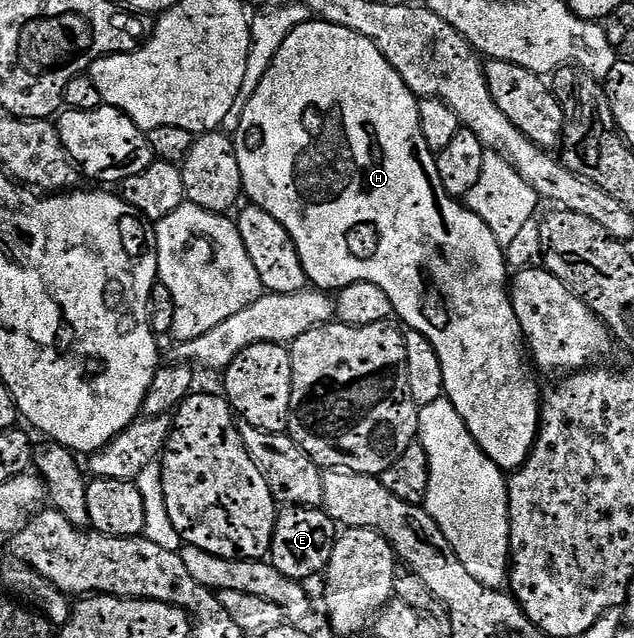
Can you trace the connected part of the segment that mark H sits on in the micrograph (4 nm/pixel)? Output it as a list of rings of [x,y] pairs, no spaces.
[[[313,18],[307,24],[297,26],[297,30],[289,33],[285,42],[279,45],[265,78],[261,78],[261,86],[257,86],[257,94],[249,98],[249,106],[242,108],[238,116],[239,129],[233,132],[233,143],[237,166],[241,166],[246,199],[271,214],[292,236],[308,281],[319,290],[340,290],[353,283],[372,283],[373,286],[380,287],[388,295],[394,315],[398,318],[400,316],[408,324],[406,327],[410,331],[425,334],[433,350],[437,350],[437,358],[441,358],[441,374],[445,374],[443,391],[446,399],[451,400],[457,414],[461,414],[477,446],[481,446],[481,450],[497,467],[504,470],[520,468],[529,458],[535,439],[539,436],[541,388],[539,392],[534,378],[531,377],[532,369],[525,359],[525,344],[521,339],[517,314],[513,314],[509,267],[504,248],[497,242],[493,230],[489,230],[489,226],[481,222],[481,218],[477,218],[477,214],[473,214],[466,203],[450,196],[445,186],[441,186],[441,174],[437,174],[435,161],[436,153],[429,150],[429,142],[425,142],[425,134],[421,134],[419,100],[409,90],[409,86],[405,86],[401,74],[397,74],[397,70],[389,66],[381,50],[377,50],[377,46],[369,42],[369,38],[353,30],[345,30],[345,26],[326,24],[324,20]]]

